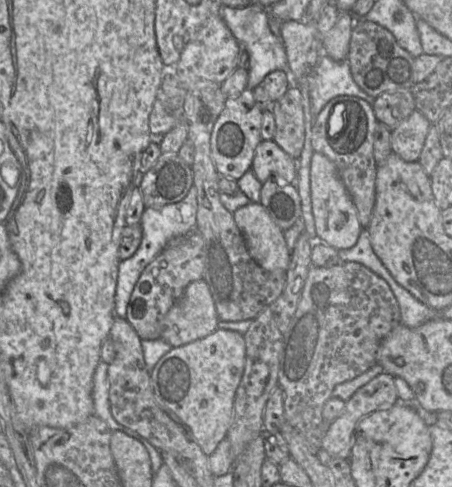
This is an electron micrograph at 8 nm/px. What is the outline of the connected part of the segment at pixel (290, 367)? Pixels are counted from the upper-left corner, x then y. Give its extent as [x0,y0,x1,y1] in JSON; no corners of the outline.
[278,262,400,454]

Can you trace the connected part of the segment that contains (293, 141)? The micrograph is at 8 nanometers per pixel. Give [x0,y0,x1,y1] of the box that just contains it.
[272,85,305,160]

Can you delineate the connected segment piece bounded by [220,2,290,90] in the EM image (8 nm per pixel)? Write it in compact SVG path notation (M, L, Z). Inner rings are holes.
M251 2L245 7L233 8L222 4L221 17L226 26L248 55L247 89L253 90L271 72L281 70L290 73L283 41L275 36L269 27L269 11L258 3Z

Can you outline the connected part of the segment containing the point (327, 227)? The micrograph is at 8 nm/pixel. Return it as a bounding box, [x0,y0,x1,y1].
[310,151,362,251]

